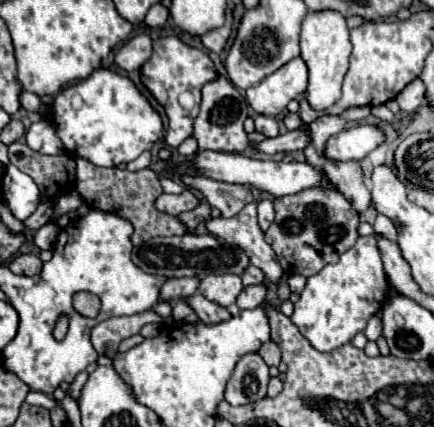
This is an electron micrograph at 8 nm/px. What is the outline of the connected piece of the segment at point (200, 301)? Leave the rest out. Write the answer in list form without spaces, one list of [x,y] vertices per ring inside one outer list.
[[[198,292],[190,298],[186,298],[186,304],[190,304],[190,308],[198,314],[198,318],[202,322],[208,322],[208,324],[216,324],[216,322],[222,322],[222,320],[230,318],[230,312],[226,308],[218,306],[216,302],[210,302],[208,298],[204,298]]]

